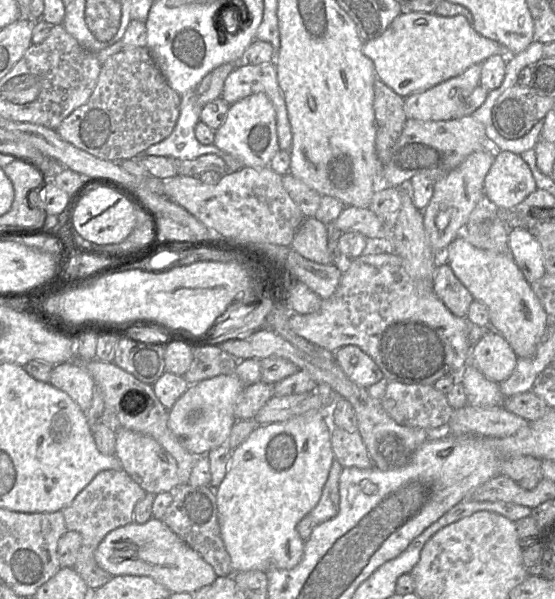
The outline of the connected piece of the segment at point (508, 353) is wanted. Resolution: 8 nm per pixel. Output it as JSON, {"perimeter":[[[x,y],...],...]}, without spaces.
{"perimeter":[[[491,329],[472,346],[470,363],[488,380],[501,383],[513,373],[518,357],[507,340]]]}

